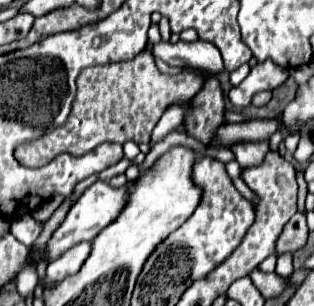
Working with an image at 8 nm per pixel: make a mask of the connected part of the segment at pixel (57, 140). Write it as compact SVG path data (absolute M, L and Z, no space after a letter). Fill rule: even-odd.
M148 48L134 60L124 64L86 68L76 80L76 98L72 102L68 122L64 126L58 126L56 130L42 134L32 142L20 144L16 148L16 160L22 166L40 168L42 164L46 164L46 152L50 154L48 158L54 158L64 152L72 156L84 156L104 142L124 144L132 140L136 144L148 144L152 130L164 110L174 104L190 102L200 92L206 78L208 76L192 70L182 70L178 76L162 74L156 68Z

